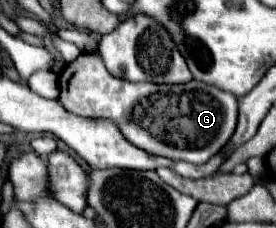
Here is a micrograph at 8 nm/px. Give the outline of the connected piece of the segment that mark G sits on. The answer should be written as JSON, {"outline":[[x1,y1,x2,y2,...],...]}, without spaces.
{"outline":[[98,52,80,54,74,62,66,64,58,74,58,84,58,100,68,112,84,118,110,118,134,146,176,162,208,162,228,144,238,120,238,100,232,92,222,92,200,80,186,84,122,80,106,70]]}

